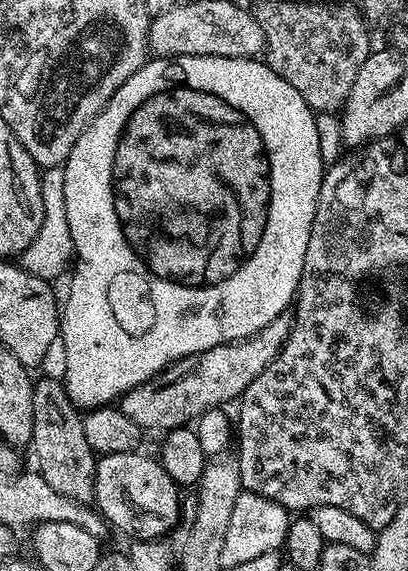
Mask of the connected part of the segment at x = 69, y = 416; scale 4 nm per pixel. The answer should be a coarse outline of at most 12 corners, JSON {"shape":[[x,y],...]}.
{"shape":[[65,384],[32,391],[37,472],[89,506],[98,462]]}

